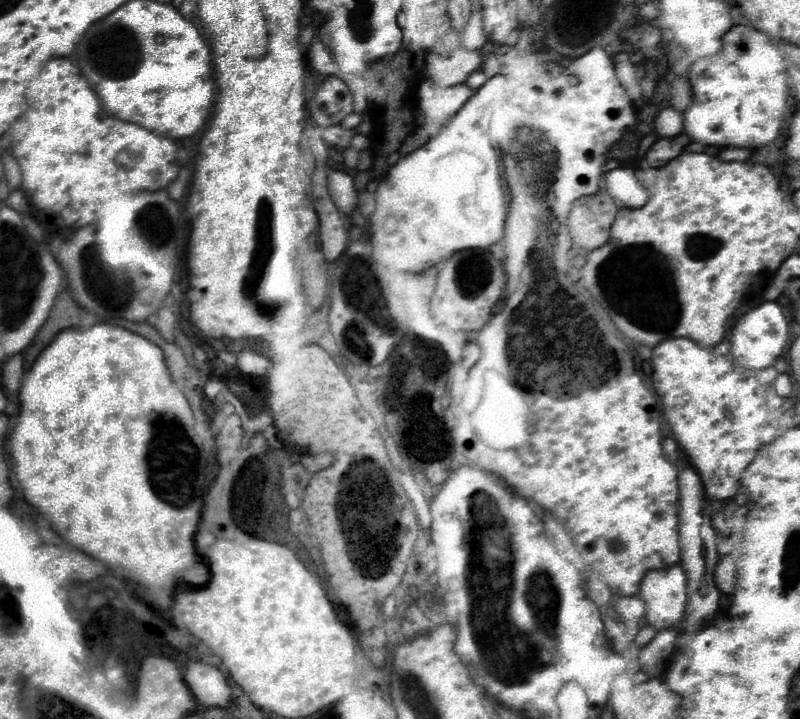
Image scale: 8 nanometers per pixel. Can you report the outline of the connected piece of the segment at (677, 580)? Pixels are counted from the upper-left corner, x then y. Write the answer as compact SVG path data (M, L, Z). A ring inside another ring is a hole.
M682 566L648 570L640 582L638 596L646 604L646 624L656 630L676 626L686 610L686 574Z

